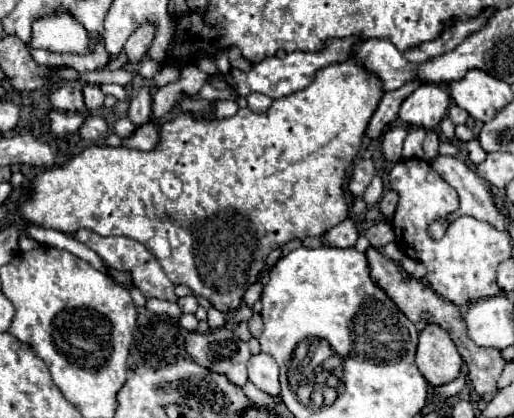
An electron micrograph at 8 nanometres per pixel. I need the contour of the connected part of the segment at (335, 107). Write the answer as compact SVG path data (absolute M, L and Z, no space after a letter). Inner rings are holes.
M349 59L345 63L337 63L337 65L329 65L329 67L321 69L315 75L315 81L309 87L305 87L303 91L297 91L293 95L275 99L273 105L265 113L253 113L251 109L239 109L237 115L233 115L229 119L207 119L207 117L193 117L191 113L181 113L173 121L163 123L163 127L161 127L161 143L153 151L143 153L143 151L133 151L133 149L127 149L127 147L99 147L99 145L87 147L81 153L73 155L71 161L67 161L63 165L53 165L53 167L43 169L33 179L31 191L17 205L17 211L21 213L21 217L25 221L29 221L33 225L39 225L39 227L57 229L61 233L75 233L77 229L85 227L85 229L91 229L91 231L95 231L99 235L123 235L123 237L131 237L131 239L143 243L143 245L147 245L147 241L153 235L165 237L169 241L169 245L171 245L171 257L161 263L161 267L167 273L167 277L175 285L187 285L189 289L193 289L195 295L207 297L213 303L215 309L223 311L223 313L229 313L229 311L235 311L241 305L245 289L251 283L255 283L255 279L259 277L259 271L263 269L265 259L267 259L267 255L269 255L271 249L275 249L279 245L285 245L293 237L299 237L299 239L305 239L305 237L323 237L331 227L335 227L339 221L343 221L349 215L349 203L347 203L345 189L343 189L345 175L347 175L347 169L353 163L355 155L361 149L361 139L365 135L369 119L371 119L373 111L377 109L381 97L383 97L381 81L375 79L375 77L371 77L371 75L367 75L355 59ZM165 171L177 173L179 179L183 181L183 193L175 201L167 199L161 193L157 175L161 175Z

